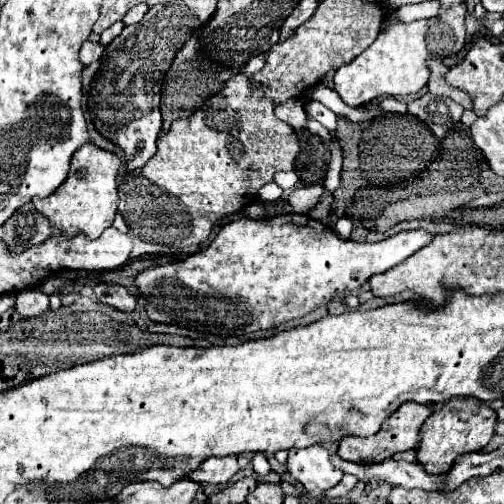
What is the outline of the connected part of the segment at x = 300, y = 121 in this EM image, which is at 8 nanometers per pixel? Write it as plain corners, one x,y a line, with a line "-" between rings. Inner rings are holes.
291,98
287,100
285,104
277,106
275,108
275,116
283,122
287,122
291,128
299,130
299,128
305,128
307,124
307,114
305,114
305,108
303,108
303,102
299,102
297,98

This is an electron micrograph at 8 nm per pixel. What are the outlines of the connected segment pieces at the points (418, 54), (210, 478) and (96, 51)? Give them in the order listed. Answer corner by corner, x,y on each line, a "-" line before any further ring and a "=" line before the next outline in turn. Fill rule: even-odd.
467,6
449,8
443,16
429,20
415,20
411,24
395,22
379,32
377,40
361,52
353,62
335,72
335,92
349,106
363,106
379,96
407,96
417,94
429,78
429,58
447,58
465,46
465,14
=
237,456
207,458
193,474
189,474
189,480
201,484
225,484
235,472
239,472
=
85,42
83,46
81,46
81,52
79,52
79,58
81,58
81,62
83,62
83,66
89,66
91,62
95,62
95,60
99,60
101,58
101,54
103,54
103,46
101,44
93,44
93,42

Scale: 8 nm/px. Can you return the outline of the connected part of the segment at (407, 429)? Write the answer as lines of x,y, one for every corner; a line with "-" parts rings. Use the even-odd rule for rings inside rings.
405,402
403,406
397,408
397,412
393,416
387,418
385,426
375,434
375,436
367,436
367,438
357,438
357,436
347,436
339,442
339,450
337,454
343,460
349,462
383,462
385,458
391,458
395,452
405,452
405,450
415,450
419,446
419,430
425,422
425,418
431,414
431,408
425,404
417,404
417,402

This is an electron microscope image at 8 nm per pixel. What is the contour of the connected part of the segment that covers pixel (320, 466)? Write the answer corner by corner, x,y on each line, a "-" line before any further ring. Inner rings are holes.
323,446
291,448
287,456
287,470
309,494
323,494
343,478
343,472
333,468
329,452

